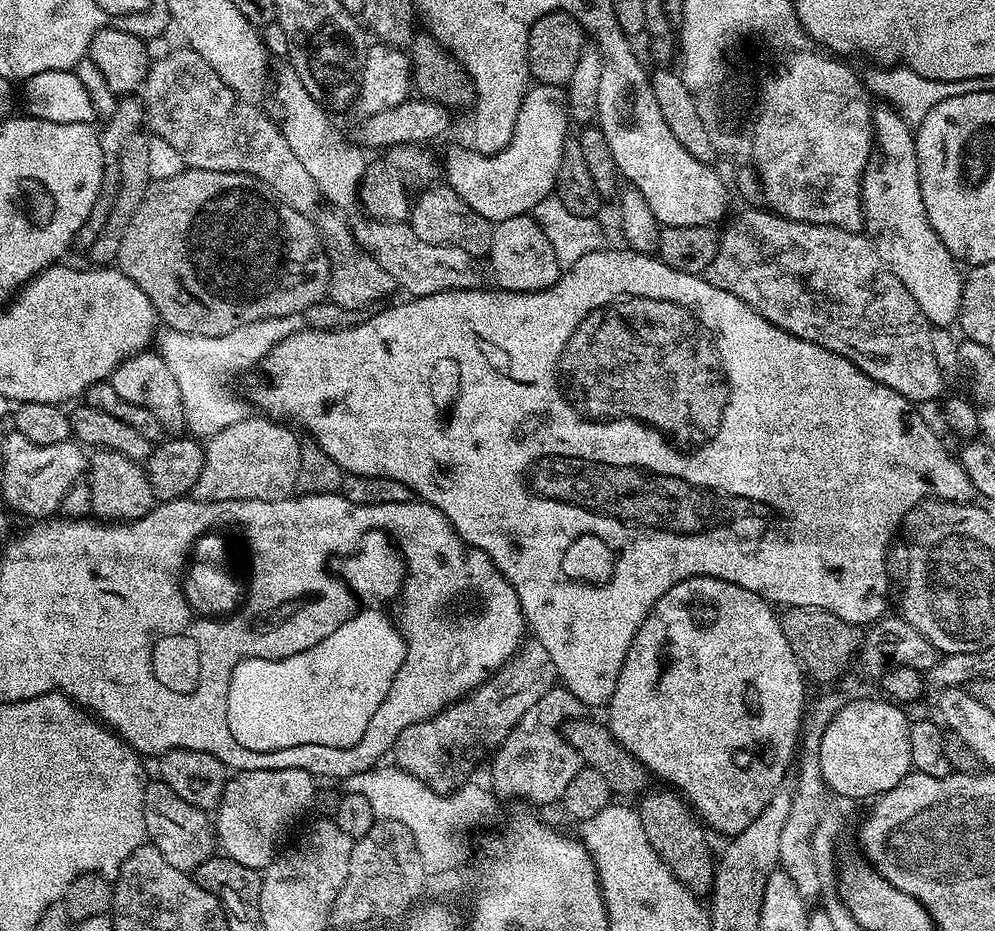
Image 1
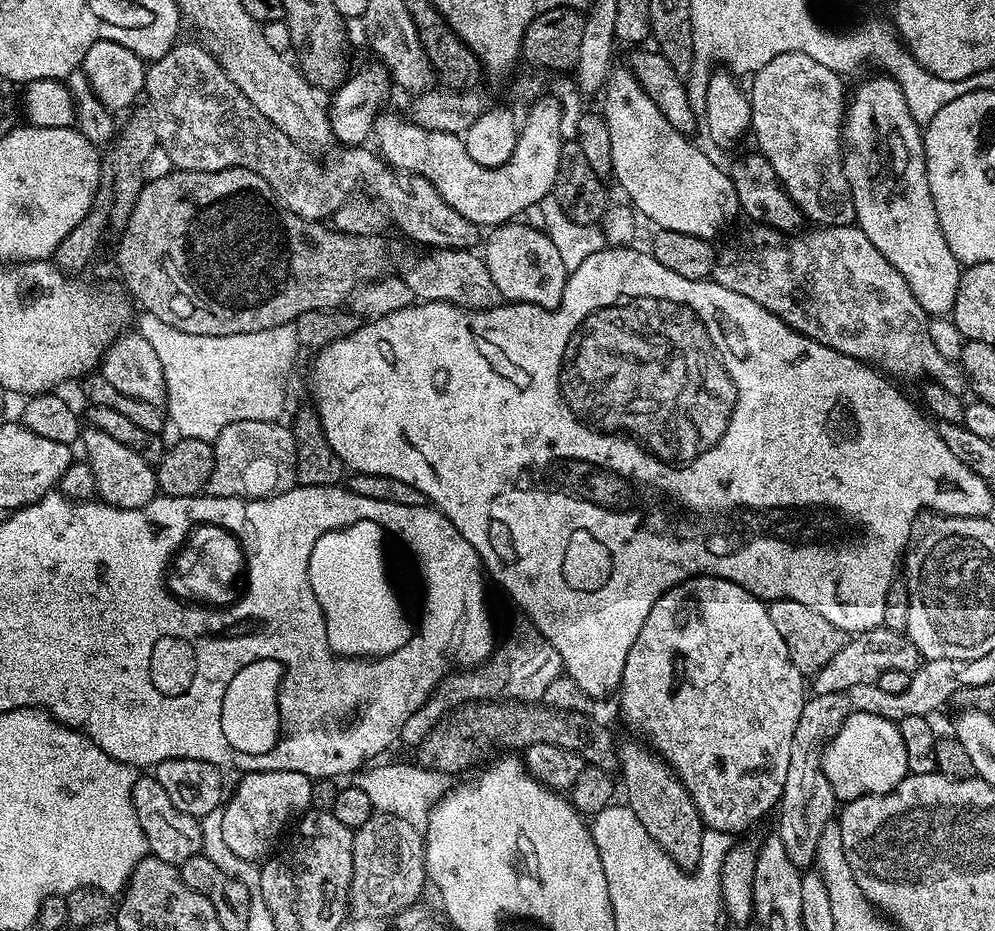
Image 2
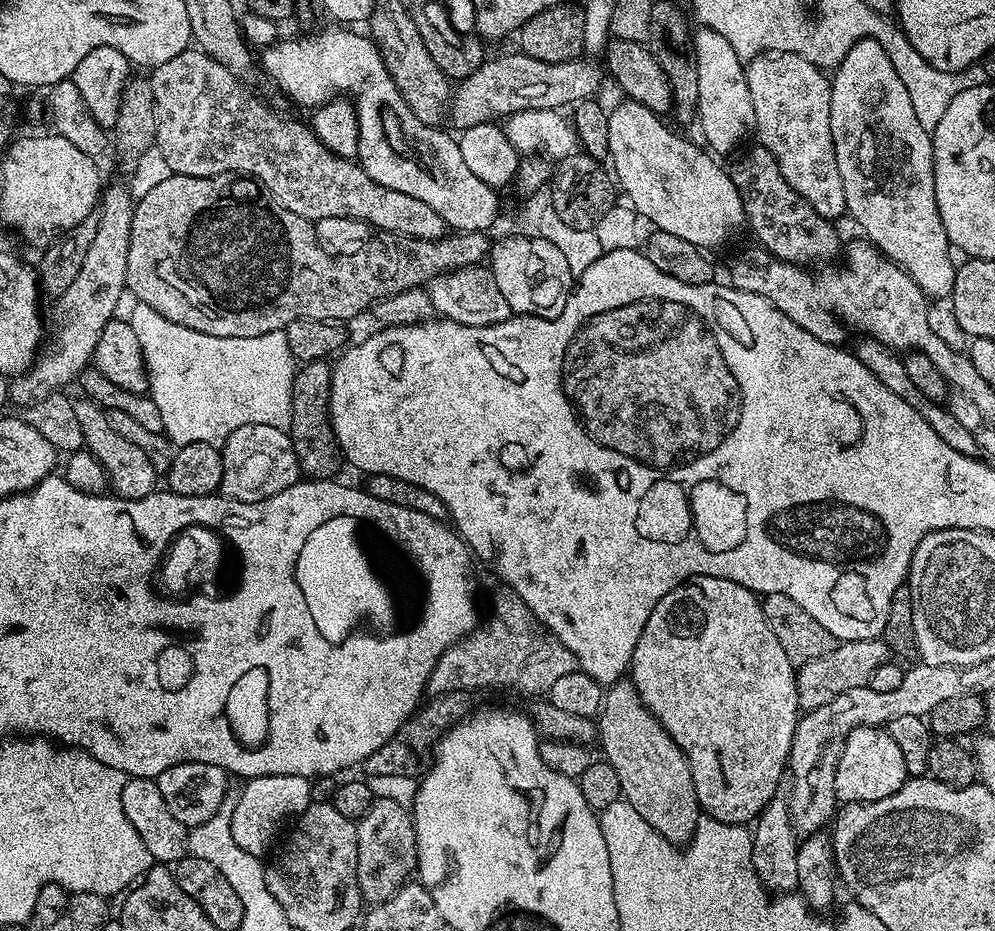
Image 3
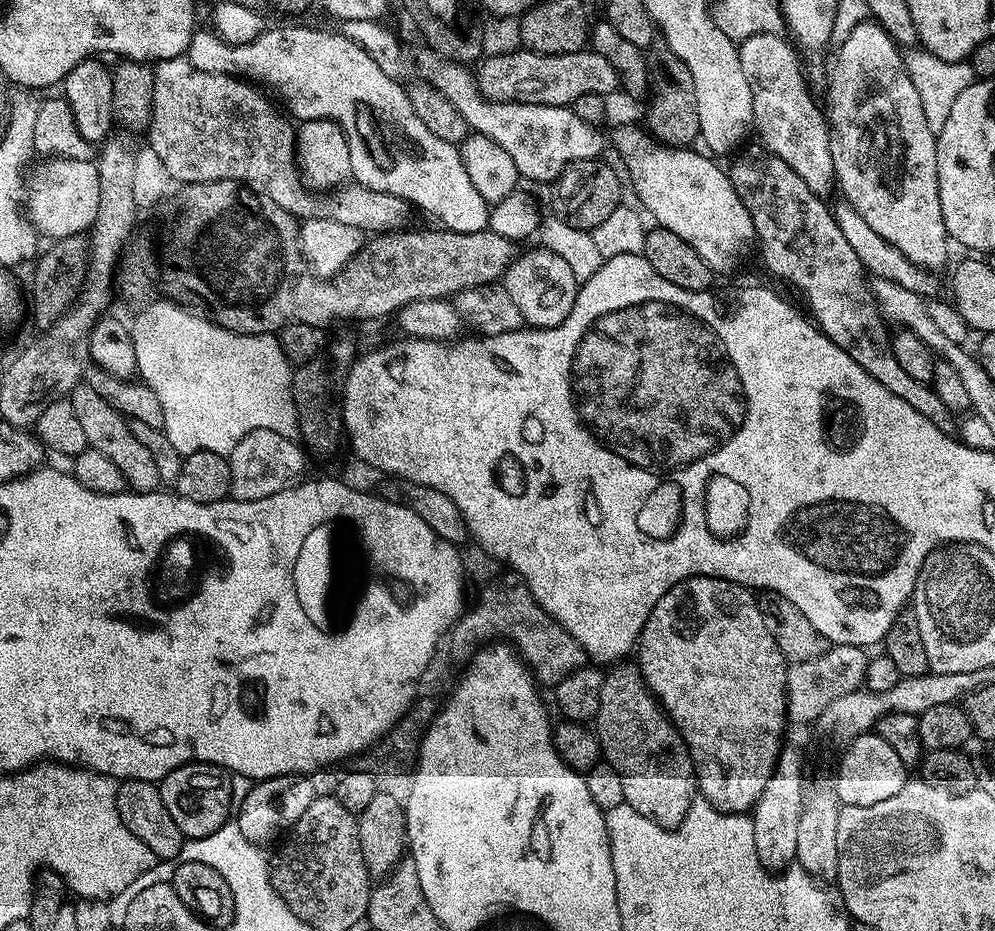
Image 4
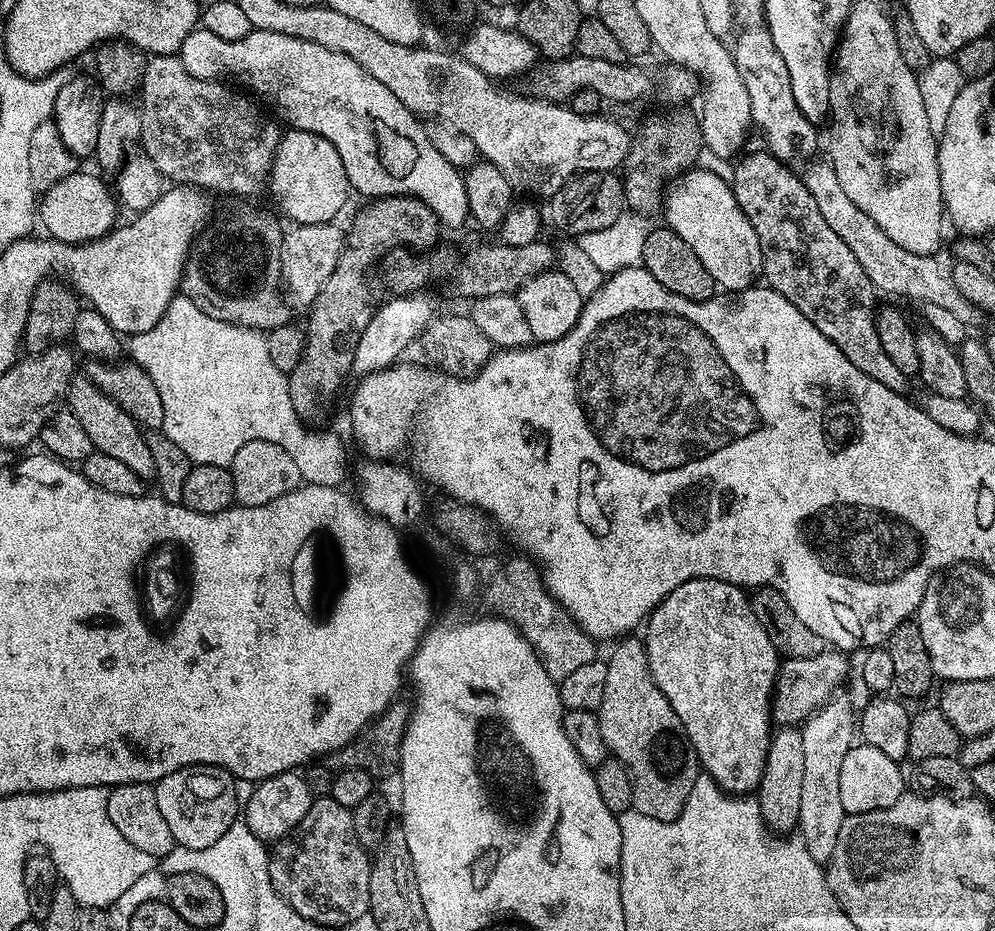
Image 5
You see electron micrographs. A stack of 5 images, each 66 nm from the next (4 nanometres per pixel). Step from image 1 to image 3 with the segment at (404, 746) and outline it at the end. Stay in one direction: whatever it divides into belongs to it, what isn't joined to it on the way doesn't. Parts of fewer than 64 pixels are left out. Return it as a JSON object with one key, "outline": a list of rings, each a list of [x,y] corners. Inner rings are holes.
{"outline":[[[500,586],[492,596],[492,617],[477,623],[467,636],[444,651],[432,667],[428,688],[439,694],[460,689],[517,688],[520,692],[547,694],[565,674],[577,671],[574,654],[518,598],[514,589]]]}

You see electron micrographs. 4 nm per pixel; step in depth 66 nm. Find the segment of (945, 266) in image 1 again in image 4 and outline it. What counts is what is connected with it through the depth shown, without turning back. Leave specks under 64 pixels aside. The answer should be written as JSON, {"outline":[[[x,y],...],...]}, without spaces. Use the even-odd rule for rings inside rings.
{"outline":[[[868,18],[864,23],[859,24],[850,32],[848,37],[839,41],[838,47],[840,48],[836,52],[836,61],[832,64],[832,72],[830,68],[830,75],[826,80],[826,89],[828,88],[828,104],[826,103],[826,119],[828,121],[828,137],[830,138],[830,154],[834,158],[834,174],[836,175],[836,184],[838,185],[838,192],[840,192],[846,203],[849,204],[854,210],[858,210],[858,214],[862,214],[863,220],[867,222],[874,229],[874,234],[878,234],[879,237],[884,238],[886,242],[890,242],[890,246],[894,246],[906,256],[910,258],[910,262],[914,262],[920,268],[926,268],[929,270],[940,270],[940,267],[948,260],[948,244],[950,245],[950,237],[946,226],[942,222],[942,202],[938,198],[938,154],[936,153],[936,133],[930,130],[930,126],[926,126],[926,114],[922,114],[922,101],[918,98],[918,90],[914,90],[914,82],[910,82],[910,74],[906,70],[904,65],[904,58],[901,49],[890,38],[890,34],[886,34],[886,30],[882,25],[876,23],[875,20]]]}

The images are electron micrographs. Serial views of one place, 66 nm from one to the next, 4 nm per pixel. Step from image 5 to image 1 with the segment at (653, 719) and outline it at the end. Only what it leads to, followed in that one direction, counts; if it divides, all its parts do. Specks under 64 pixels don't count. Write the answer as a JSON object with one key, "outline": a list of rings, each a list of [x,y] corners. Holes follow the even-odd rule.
{"outline":[[[648,790],[639,797],[638,811],[642,830],[646,830],[650,846],[654,846],[654,850],[660,855],[662,862],[666,862],[678,882],[682,882],[689,890],[711,889],[712,880],[716,876],[716,860],[714,852],[712,856],[711,846],[708,845],[709,833],[699,815],[683,796],[672,790],[664,791],[668,792]]]}

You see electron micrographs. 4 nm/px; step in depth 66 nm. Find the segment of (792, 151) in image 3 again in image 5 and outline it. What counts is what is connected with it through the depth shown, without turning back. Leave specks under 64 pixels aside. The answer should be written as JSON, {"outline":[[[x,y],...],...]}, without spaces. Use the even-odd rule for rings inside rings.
{"outline":[[[748,26],[740,37],[737,35],[734,55],[738,74],[742,74],[742,82],[746,82],[746,92],[750,94],[750,114],[752,123],[764,135],[769,149],[777,157],[787,158],[795,148],[808,152],[816,144],[817,129],[798,110],[798,102],[794,102],[794,94],[790,90],[790,74],[786,70],[786,62],[782,62],[782,54],[778,54],[778,46],[770,38],[767,27]]]}

